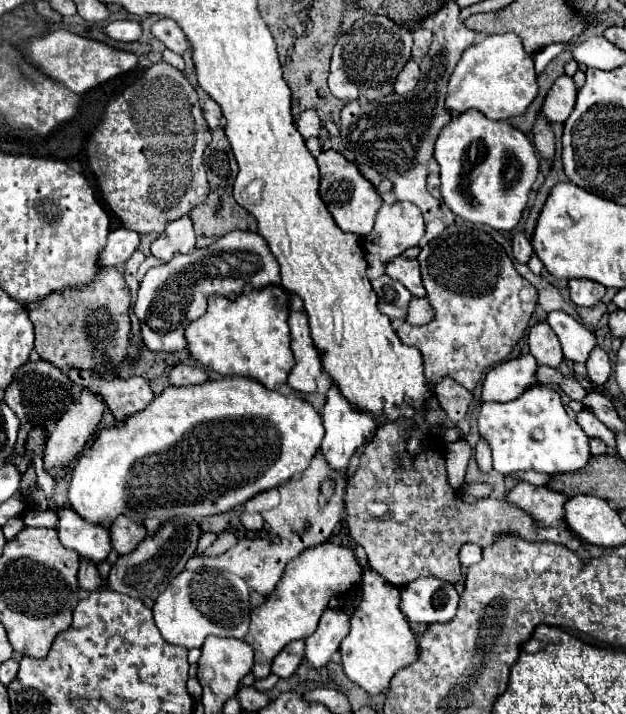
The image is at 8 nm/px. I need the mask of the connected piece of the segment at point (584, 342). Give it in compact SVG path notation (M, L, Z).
M549 312L547 322L557 334L561 348L563 348L563 356L567 360L585 362L593 346L597 346L595 336L583 324L579 324L573 316L565 312Z

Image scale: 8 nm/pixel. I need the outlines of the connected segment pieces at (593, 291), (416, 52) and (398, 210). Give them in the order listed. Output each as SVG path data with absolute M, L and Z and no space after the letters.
M573 278L569 280L569 292L571 292L571 300L577 306L595 306L601 302L603 294L605 294L605 286L593 280L585 280L585 278Z
M417 28L413 32L413 60L419 62L427 52L429 52L429 46L431 46L431 32L425 30L425 28Z
M409 202L383 204L377 212L373 232L365 236L367 262L373 262L373 258L389 262L407 248L417 246L423 236L425 222L417 206Z

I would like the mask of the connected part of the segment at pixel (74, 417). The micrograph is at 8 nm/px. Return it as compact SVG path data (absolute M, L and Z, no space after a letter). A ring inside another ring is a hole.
M83 390L81 396L79 396L79 402L77 402L75 406L71 406L71 408L61 416L61 420L53 426L53 430L51 430L49 438L47 438L45 456L43 456L45 468L47 468L47 472L49 472L53 478L57 478L57 476L67 468L69 460L83 450L83 444L85 444L85 442L91 438L91 434L95 432L95 428L97 428L97 424L99 424L99 420L101 420L101 414L103 414L103 404L101 404L99 396L93 394L93 392L89 392L89 390Z

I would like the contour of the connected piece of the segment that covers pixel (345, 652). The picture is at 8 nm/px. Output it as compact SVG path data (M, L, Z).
M367 568L361 578L361 588L361 604L351 614L351 630L341 642L341 662L351 682L361 686L369 696L377 696L389 688L391 678L399 670L417 662L419 644L407 616L401 612L401 590L397 586Z

